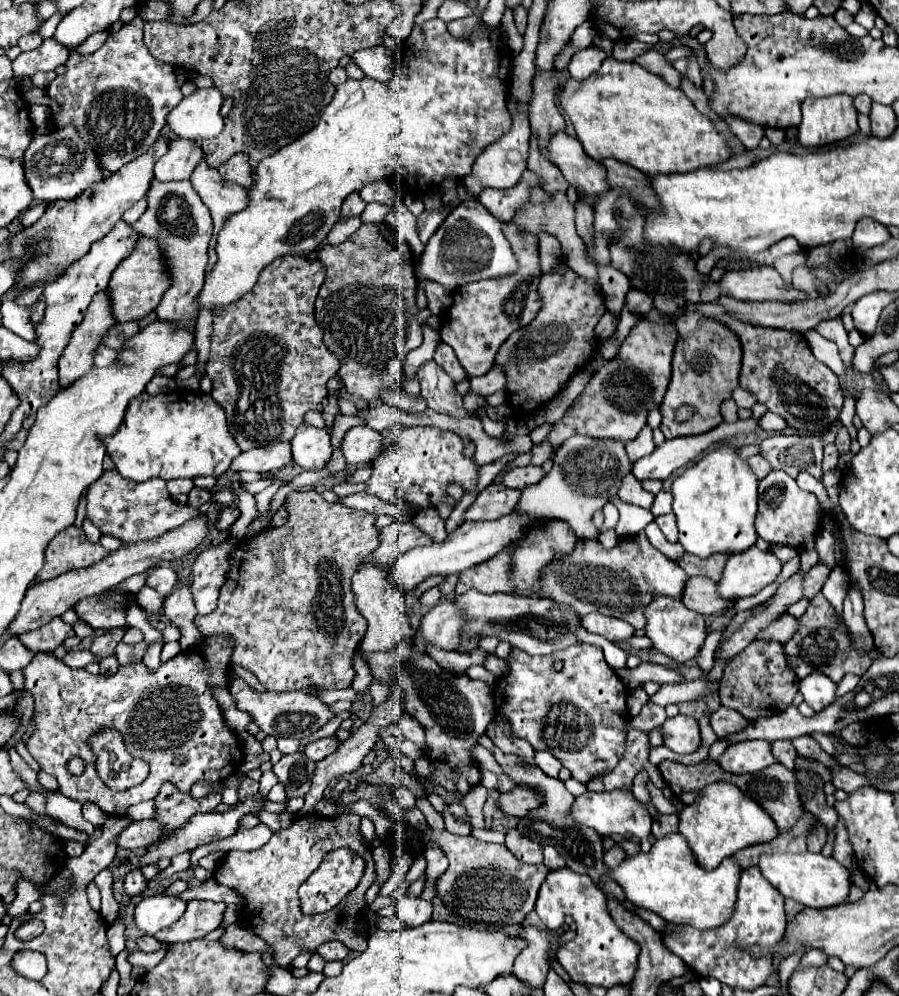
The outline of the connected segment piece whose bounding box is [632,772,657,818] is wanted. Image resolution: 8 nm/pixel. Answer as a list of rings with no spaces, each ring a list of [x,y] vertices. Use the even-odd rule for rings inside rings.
[[[645,772],[637,774],[633,781],[632,793],[637,798],[637,800],[646,805],[650,815],[655,818],[657,815],[657,810],[650,801],[647,790],[648,782],[649,778]]]

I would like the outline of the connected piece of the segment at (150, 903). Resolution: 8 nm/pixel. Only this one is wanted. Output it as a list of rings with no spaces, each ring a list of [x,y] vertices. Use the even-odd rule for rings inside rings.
[[[153,896],[143,898],[135,910],[135,924],[141,934],[155,934],[161,928],[171,926],[177,922],[187,908],[187,902],[181,898],[167,898],[167,896]]]

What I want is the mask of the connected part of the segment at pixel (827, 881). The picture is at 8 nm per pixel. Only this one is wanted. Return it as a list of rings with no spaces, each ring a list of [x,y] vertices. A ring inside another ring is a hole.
[[[767,854],[761,856],[759,868],[763,876],[785,896],[809,908],[831,908],[847,902],[849,896],[849,870],[841,866],[837,860],[827,858],[823,854]]]

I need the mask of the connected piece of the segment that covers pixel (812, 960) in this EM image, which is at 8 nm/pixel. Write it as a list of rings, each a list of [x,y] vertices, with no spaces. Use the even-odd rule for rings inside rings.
[[[810,949],[807,951],[799,964],[799,968],[804,969],[806,967],[820,967],[827,963],[828,956],[821,950]]]

